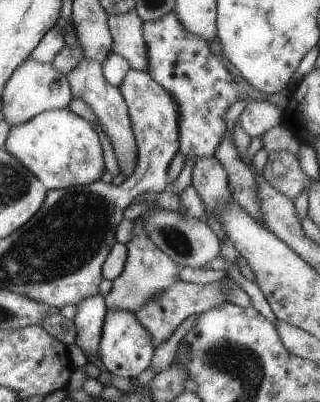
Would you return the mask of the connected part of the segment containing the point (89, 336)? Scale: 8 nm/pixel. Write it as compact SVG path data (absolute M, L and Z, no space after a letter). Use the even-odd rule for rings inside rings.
M100 292L90 295L75 303L75 306L76 313L72 319L75 326L74 344L85 357L100 360L99 342L103 318L107 311L103 295Z

